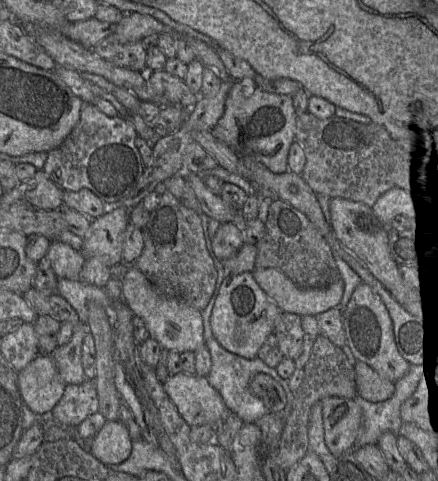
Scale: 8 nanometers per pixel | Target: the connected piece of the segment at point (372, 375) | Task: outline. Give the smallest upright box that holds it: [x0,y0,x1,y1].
[354,362,395,402]

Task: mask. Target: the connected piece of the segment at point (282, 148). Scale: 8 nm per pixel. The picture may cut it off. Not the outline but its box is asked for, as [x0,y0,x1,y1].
[212,80,297,174]

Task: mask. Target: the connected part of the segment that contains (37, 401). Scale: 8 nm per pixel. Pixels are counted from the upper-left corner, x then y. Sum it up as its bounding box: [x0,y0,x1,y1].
[17,354,67,415]

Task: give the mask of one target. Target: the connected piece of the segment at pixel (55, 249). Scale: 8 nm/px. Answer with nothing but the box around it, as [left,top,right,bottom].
[45,241,86,281]

